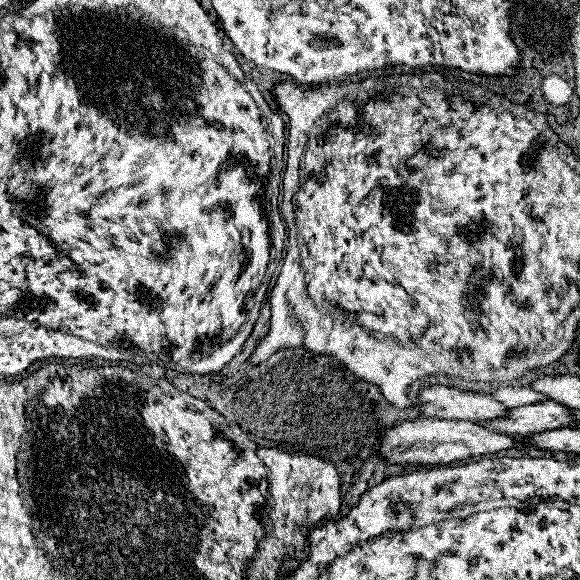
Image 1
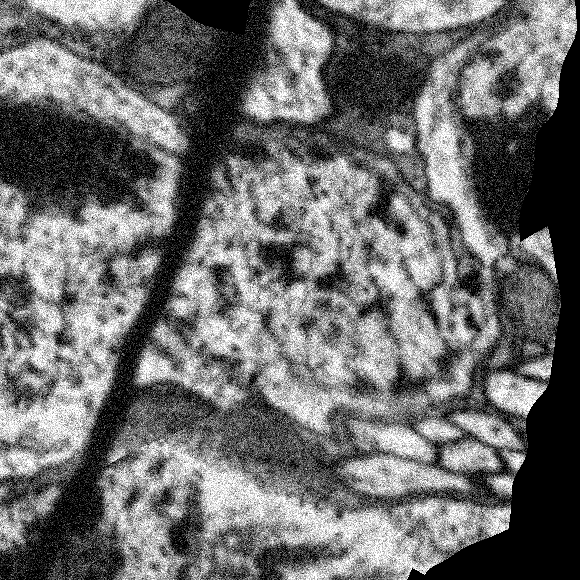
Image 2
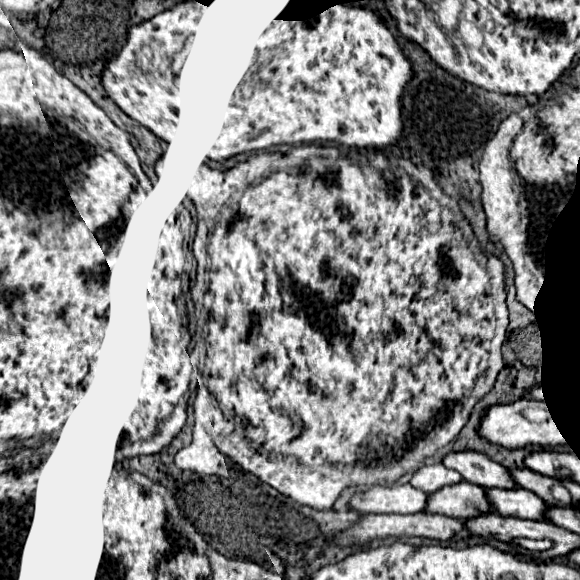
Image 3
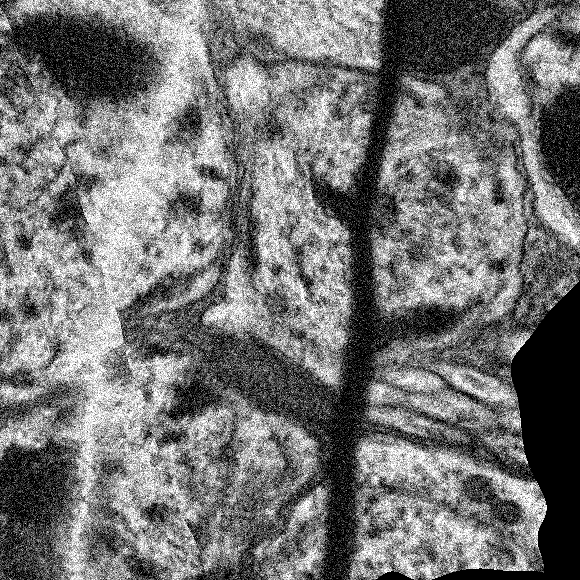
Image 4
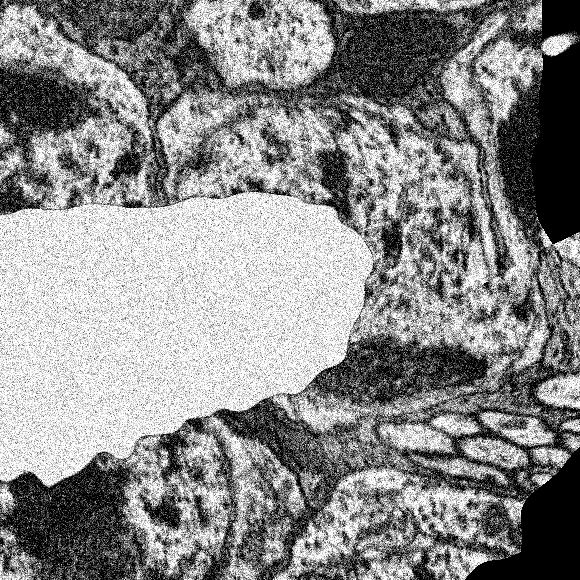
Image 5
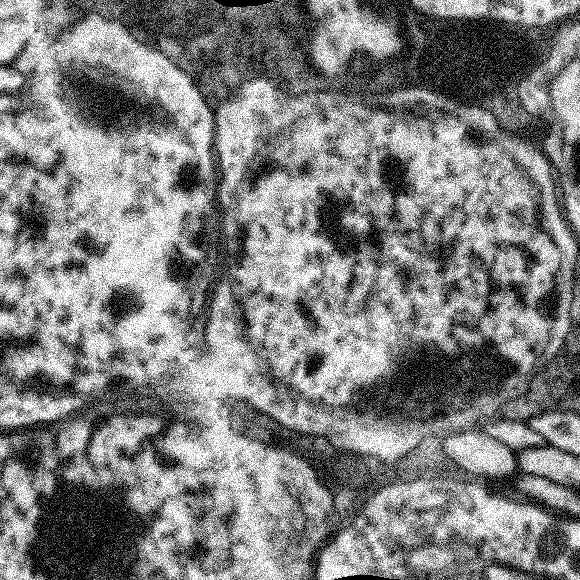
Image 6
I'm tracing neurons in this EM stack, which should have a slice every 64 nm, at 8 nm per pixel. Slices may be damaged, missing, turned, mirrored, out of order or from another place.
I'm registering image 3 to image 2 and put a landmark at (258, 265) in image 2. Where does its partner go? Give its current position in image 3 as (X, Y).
(295, 316)

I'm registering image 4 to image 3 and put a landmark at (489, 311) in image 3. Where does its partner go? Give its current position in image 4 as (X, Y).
(499, 219)

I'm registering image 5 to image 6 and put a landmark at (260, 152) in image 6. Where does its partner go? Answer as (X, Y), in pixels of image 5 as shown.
(196, 144)

